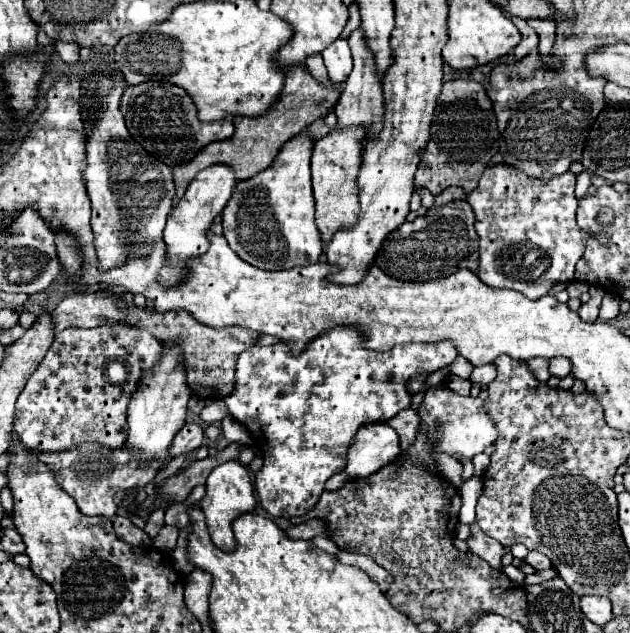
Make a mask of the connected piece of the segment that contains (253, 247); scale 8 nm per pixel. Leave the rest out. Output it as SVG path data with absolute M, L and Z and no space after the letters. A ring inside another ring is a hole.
M309 129L293 137L275 157L269 169L241 181L223 209L223 235L229 247L247 263L267 269L291 269L295 265L317 263L323 243L315 225L315 205L311 191L311 151L313 139ZM269 215L277 221L279 231L269 231Z

